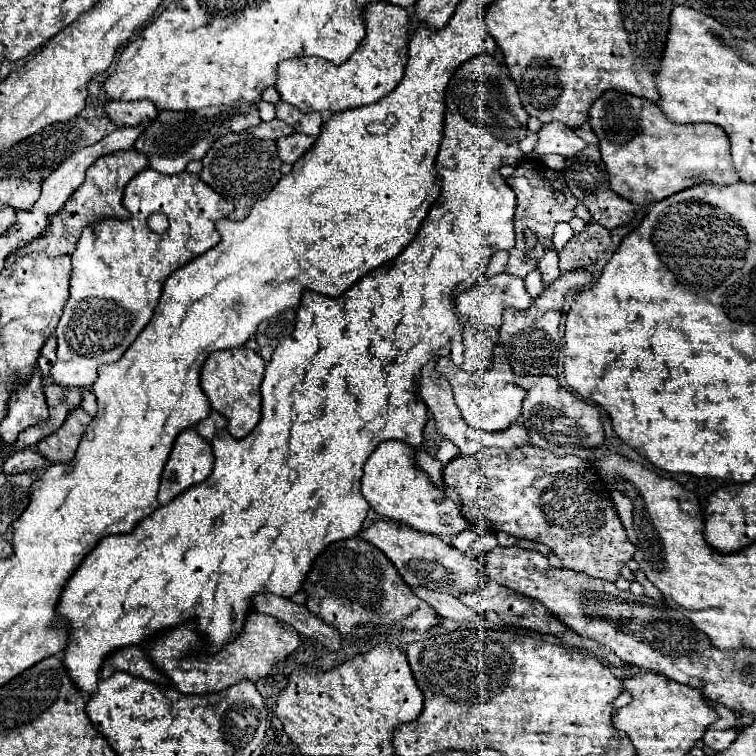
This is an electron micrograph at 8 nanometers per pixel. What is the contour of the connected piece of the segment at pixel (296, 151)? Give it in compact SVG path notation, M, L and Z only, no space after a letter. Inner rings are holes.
M292 134L292 136L284 136L278 140L278 158L286 164L294 164L312 144L314 144L314 136L306 136L306 134Z

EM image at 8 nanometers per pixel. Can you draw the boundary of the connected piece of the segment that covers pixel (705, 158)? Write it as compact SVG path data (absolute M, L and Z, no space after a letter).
M614 90L594 102L590 126L600 138L600 152L612 190L632 204L650 206L704 182L718 186L740 182L732 166L728 136L720 126L668 122L654 102Z

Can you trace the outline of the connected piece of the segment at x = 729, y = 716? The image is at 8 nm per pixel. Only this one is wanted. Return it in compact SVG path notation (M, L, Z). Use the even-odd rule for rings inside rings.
M716 704L714 710L718 712L720 718L710 726L712 730L728 730L728 728L734 728L736 726L736 716L734 716L732 710L728 710L726 706L720 706L720 704Z

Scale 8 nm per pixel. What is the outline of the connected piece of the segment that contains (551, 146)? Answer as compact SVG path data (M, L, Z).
M560 122L544 124L538 132L538 154L560 154L564 158L570 158L586 148L586 142L576 136L576 132Z

